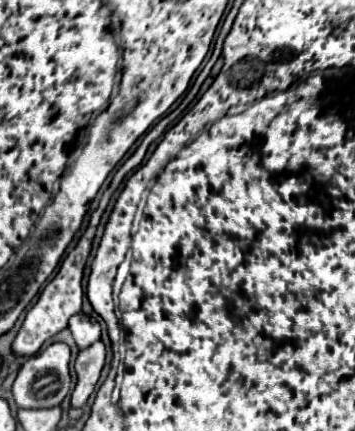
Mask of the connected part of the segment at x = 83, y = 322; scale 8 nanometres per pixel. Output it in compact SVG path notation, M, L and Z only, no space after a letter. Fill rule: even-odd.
M79 312L79 314L73 314L69 318L69 326L67 326L73 334L73 340L75 344L83 350L87 346L91 346L95 340L101 338L101 326L95 318Z

